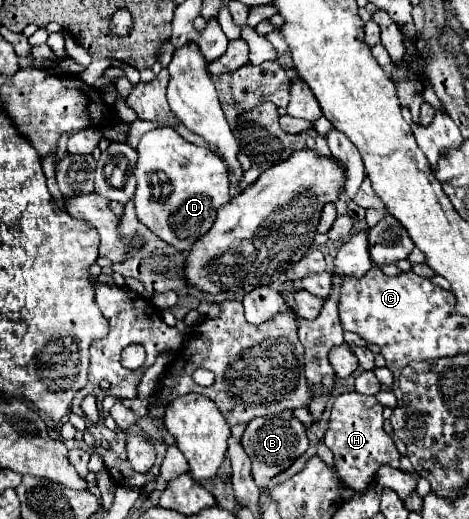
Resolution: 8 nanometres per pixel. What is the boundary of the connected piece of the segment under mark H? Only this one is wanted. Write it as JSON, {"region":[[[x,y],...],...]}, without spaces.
{"region":[[[344,393],[338,395],[334,401],[324,443],[334,453],[334,461],[340,477],[354,491],[366,489],[368,481],[376,479],[376,473],[382,465],[400,469],[400,453],[394,441],[382,429],[384,423],[382,411],[384,407],[378,403],[376,397],[368,397],[360,393]]]}

